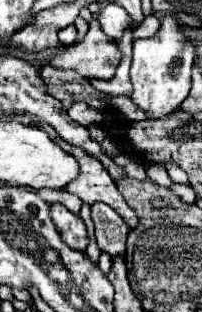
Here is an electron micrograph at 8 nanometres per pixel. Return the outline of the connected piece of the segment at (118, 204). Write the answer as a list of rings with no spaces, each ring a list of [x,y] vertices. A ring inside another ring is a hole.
[[[44,124],[44,126],[40,126],[40,128],[46,130],[46,132],[56,140],[56,144],[60,144],[66,152],[70,152],[72,156],[76,156],[76,160],[80,162],[80,172],[82,172],[82,174],[80,174],[74,182],[70,182],[70,184],[66,186],[66,190],[72,192],[72,194],[76,194],[76,196],[78,196],[82,202],[86,202],[88,206],[92,206],[92,204],[96,204],[96,202],[108,204],[110,208],[114,208],[114,210],[122,216],[122,220],[128,224],[130,230],[136,228],[136,224],[138,224],[136,212],[132,212],[132,208],[128,208],[126,200],[120,196],[118,186],[112,182],[108,170],[106,170],[94,156],[90,156],[90,154],[86,154],[84,150],[74,148],[74,146],[70,146],[68,142],[64,142],[62,138],[58,138],[58,134],[52,132],[52,126],[48,128],[48,124]]]

